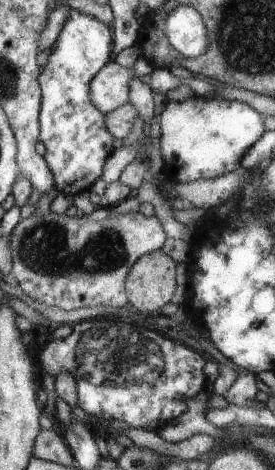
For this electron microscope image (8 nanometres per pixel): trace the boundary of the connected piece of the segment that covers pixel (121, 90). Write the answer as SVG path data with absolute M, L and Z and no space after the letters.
M138 57L132 68L124 68L115 61L108 63L91 81L92 104L107 114L129 102L130 80L148 74L154 67Z

